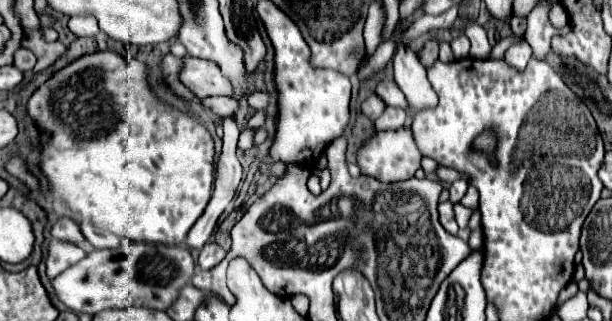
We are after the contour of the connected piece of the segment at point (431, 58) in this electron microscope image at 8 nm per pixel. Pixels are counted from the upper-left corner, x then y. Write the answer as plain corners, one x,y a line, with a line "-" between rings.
432,39
432,41
426,41
426,45
424,45
420,51
416,51
416,55
418,55
420,63
428,69
428,67
432,67
432,63
436,63
436,59
438,59
438,51
440,51
438,41

